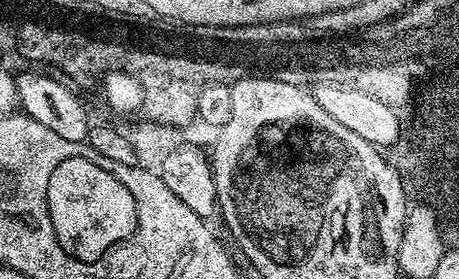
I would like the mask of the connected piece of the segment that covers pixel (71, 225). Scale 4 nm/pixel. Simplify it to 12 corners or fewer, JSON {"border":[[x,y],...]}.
{"border":[[104,156],[60,158],[44,198],[78,258],[140,226]]}

